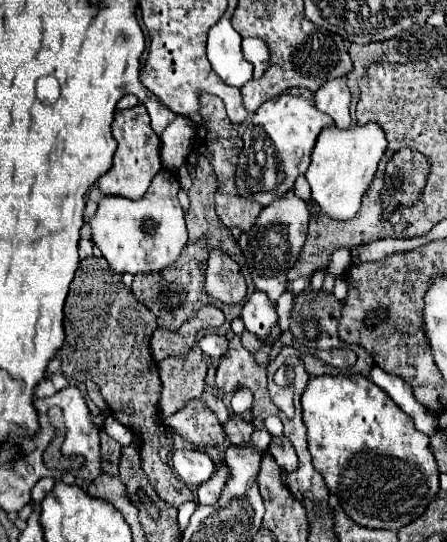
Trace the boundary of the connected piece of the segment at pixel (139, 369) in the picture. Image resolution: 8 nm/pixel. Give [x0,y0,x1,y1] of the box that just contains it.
[60,257,194,507]

